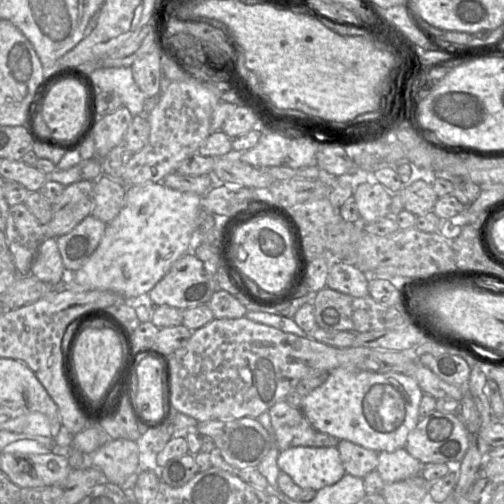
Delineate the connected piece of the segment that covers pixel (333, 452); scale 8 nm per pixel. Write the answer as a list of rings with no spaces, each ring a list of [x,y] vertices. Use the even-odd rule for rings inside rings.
[[[293,447],[280,452],[279,469],[302,489],[318,491],[346,474],[337,447]]]

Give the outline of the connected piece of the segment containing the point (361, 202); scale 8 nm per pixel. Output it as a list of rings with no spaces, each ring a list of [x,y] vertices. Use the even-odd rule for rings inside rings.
[[[379,182],[361,183],[353,195],[362,222],[373,222],[389,215],[391,192]]]

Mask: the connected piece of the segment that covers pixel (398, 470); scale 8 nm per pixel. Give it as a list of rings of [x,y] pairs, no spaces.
[[[405,447],[394,452],[378,453],[376,471],[385,484],[402,481],[419,475],[422,464],[412,457]]]

